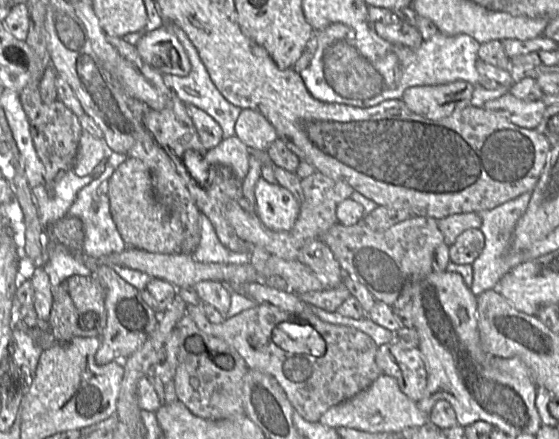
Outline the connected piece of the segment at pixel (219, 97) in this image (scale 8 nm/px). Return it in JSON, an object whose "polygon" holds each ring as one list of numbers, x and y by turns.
{"polygon":[[162,16,163,27,169,29,182,44,191,64,190,73,187,76,173,74,163,75,164,84,185,104,192,104,209,114,221,127,224,139,235,136,235,124,242,109,227,101,212,82,208,71,200,60,198,52,183,30,173,23,170,23,165,16]]}

